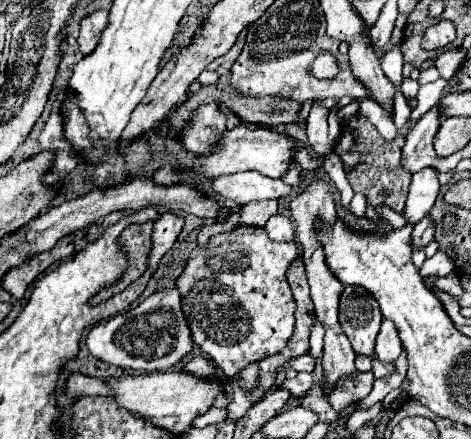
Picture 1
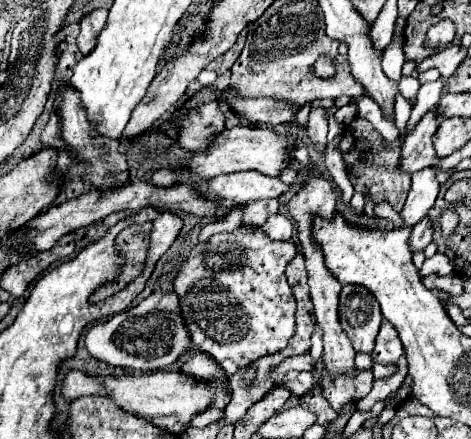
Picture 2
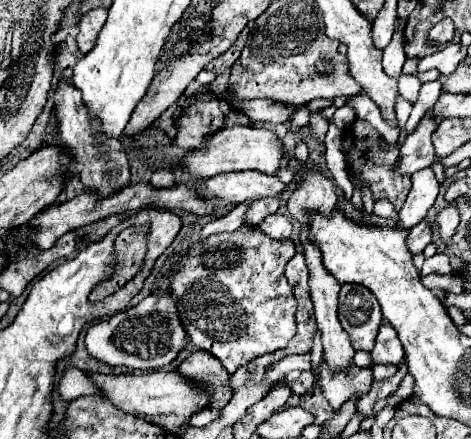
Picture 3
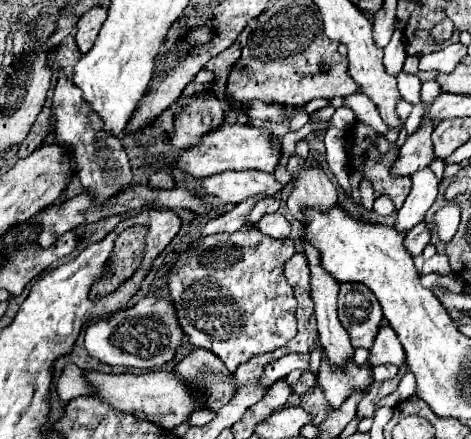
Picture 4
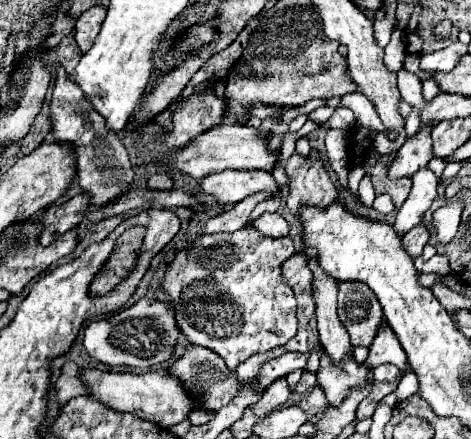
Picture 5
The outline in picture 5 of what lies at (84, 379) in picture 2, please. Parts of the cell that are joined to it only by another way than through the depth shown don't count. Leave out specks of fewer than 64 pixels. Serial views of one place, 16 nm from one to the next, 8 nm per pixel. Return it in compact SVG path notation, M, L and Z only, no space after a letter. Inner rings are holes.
M70 360L68 364L64 364L62 368L62 376L58 378L58 382L54 384L56 390L56 400L60 404L66 404L70 398L74 396L82 396L86 392L86 388L82 388L82 382L78 382L78 366Z

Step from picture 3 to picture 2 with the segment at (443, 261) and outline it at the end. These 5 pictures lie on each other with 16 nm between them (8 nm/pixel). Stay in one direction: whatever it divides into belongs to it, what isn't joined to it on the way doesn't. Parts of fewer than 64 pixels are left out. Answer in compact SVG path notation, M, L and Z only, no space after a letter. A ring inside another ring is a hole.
M436 252L432 258L426 258L426 262L424 262L422 270L420 270L422 276L428 276L428 274L444 276L444 274L452 274L452 272L454 272L452 264L450 264L448 256L442 254L442 252Z

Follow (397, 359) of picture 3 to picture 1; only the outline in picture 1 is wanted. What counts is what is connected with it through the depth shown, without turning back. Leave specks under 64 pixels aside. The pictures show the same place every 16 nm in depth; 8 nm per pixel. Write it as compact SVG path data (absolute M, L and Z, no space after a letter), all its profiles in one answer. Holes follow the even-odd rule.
M384 320L380 334L376 338L376 348L372 358L380 362L396 362L400 354L402 354L402 342L398 338L398 332L390 320Z

